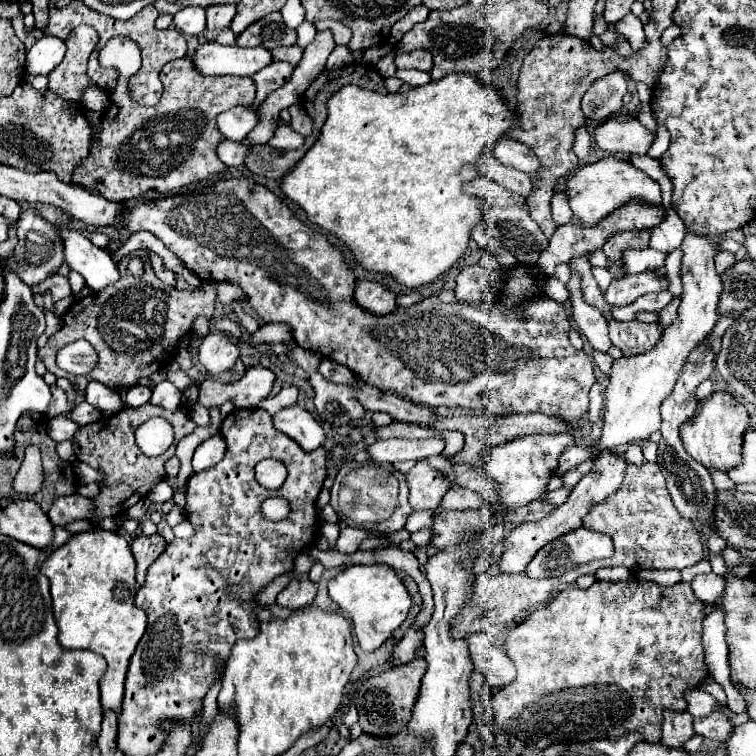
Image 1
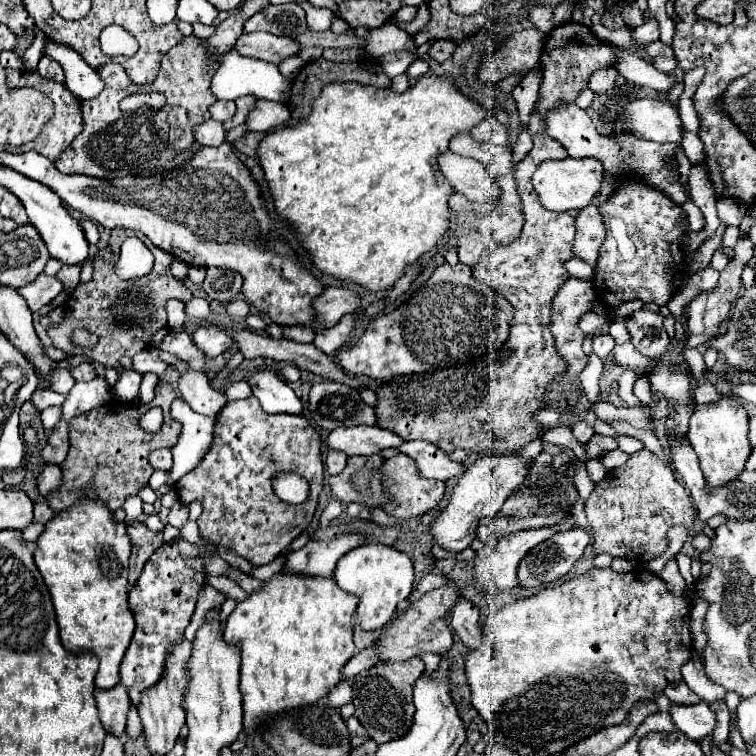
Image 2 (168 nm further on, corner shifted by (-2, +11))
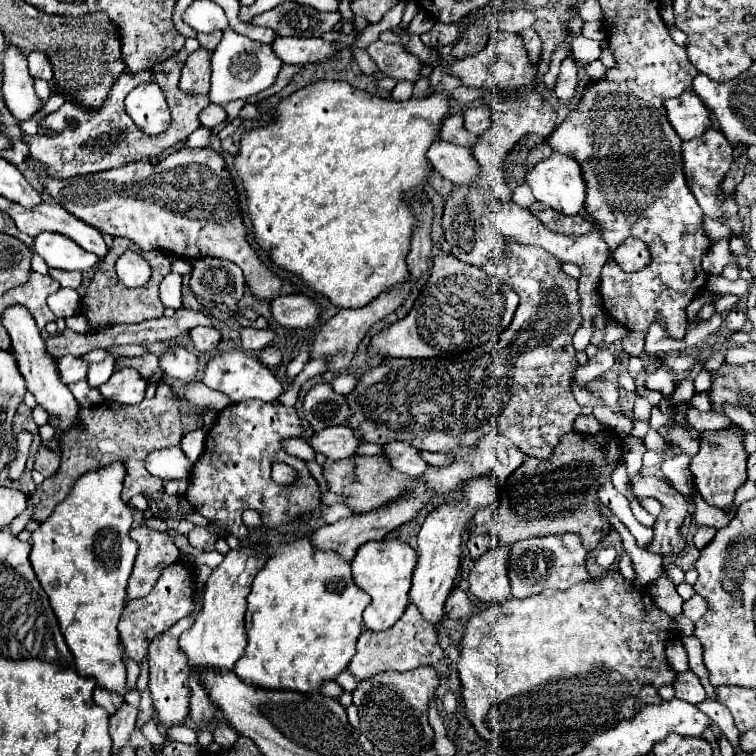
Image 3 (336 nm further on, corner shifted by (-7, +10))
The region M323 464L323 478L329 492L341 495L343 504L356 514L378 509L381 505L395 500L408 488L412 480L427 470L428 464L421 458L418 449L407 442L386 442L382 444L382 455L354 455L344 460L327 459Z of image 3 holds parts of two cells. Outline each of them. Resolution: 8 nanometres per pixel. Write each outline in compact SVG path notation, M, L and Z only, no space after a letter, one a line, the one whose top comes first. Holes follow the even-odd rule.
M394 441L382 444L382 457L387 458L391 468L408 474L414 479L424 474L428 467L418 449L407 442Z
M354 455L344 460L327 459L323 464L323 478L327 482L329 492L341 495L343 504L356 514L378 509L381 505L395 500L408 488L412 487L412 476L398 472L389 466L388 460L382 455Z

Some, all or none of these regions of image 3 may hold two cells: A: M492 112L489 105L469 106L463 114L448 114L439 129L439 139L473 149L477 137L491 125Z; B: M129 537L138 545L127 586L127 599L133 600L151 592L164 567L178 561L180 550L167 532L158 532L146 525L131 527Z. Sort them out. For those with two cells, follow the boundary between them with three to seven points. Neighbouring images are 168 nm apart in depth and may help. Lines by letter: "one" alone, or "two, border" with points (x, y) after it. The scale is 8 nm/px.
A: two, border (463, 114), (463, 125), (477, 136)
B: one

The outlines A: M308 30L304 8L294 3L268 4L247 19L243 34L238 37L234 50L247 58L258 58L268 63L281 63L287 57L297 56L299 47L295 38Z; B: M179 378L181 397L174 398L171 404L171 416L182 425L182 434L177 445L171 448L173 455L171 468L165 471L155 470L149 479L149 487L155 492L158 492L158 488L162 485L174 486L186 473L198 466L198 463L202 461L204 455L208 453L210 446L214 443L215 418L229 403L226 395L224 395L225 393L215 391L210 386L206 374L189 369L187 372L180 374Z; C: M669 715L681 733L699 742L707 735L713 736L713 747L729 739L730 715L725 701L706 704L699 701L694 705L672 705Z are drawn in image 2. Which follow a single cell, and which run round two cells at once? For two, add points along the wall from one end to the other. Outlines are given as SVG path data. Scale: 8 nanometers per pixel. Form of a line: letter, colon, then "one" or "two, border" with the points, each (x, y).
A: two, border (243, 33), (264, 30), (294, 39)
B: two, border (181, 396), (196, 412), (214, 418)
C: two, border (709, 704), (716, 718), (711, 734)

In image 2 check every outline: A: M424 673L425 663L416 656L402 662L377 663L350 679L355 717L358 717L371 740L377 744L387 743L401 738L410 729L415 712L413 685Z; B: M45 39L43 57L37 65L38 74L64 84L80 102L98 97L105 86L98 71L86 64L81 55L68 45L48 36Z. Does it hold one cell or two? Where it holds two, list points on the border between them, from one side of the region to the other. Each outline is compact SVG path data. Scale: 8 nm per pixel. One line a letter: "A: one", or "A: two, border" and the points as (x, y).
A: one
B: two, border (43, 56), (51, 57), (60, 65), (64, 74), (63, 83)

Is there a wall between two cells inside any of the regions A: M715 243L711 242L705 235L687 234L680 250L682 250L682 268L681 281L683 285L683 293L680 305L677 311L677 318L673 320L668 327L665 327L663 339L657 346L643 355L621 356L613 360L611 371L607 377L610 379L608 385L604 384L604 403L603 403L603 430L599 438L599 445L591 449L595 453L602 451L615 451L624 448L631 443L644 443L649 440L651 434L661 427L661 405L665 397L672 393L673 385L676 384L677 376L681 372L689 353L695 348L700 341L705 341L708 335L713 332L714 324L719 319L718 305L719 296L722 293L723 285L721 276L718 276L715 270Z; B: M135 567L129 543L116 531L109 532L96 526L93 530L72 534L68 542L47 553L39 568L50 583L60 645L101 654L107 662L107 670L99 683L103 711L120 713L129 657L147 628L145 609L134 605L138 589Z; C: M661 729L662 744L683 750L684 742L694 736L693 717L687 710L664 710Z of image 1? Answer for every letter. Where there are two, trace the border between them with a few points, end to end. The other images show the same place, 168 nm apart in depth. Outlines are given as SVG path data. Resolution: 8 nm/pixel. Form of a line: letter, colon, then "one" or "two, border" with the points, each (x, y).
A: one
B: one
C: one

